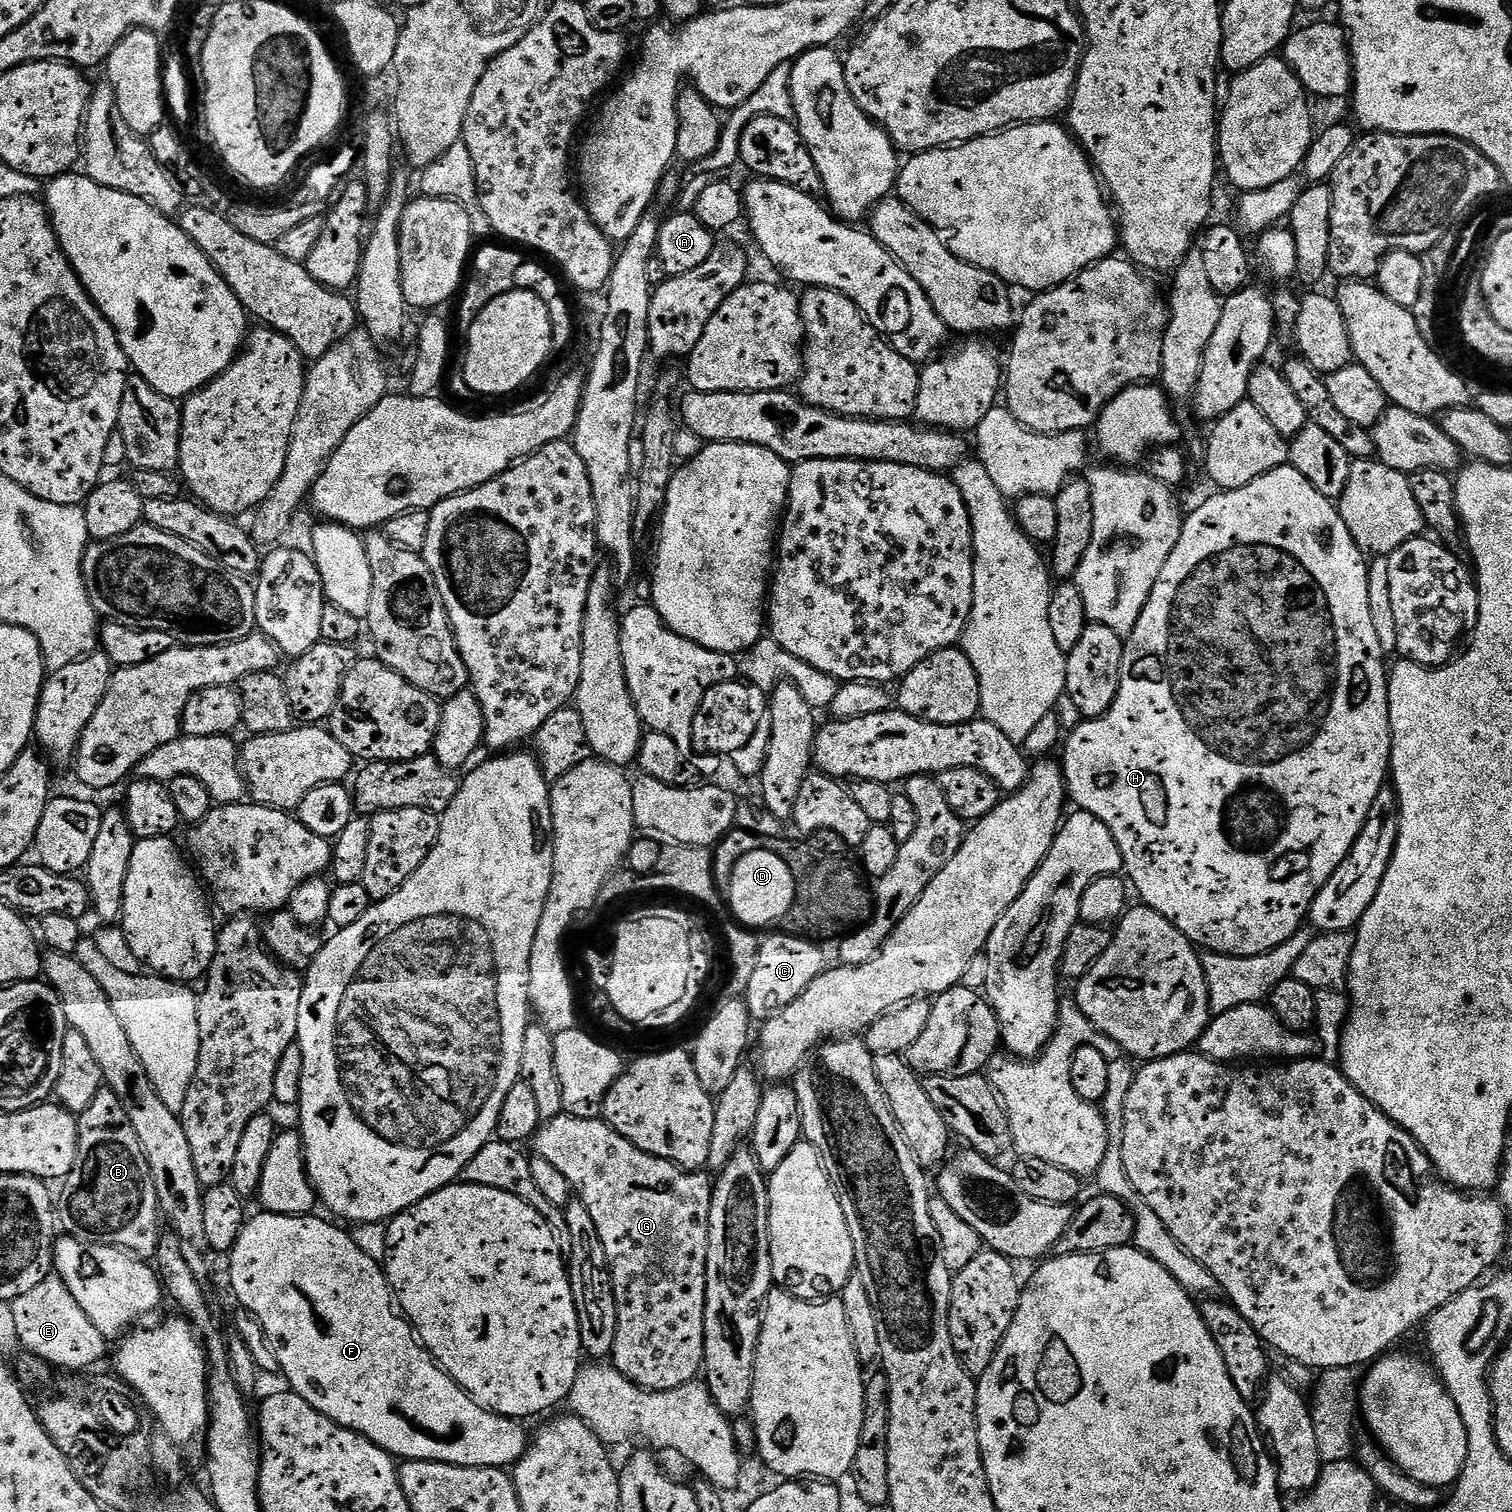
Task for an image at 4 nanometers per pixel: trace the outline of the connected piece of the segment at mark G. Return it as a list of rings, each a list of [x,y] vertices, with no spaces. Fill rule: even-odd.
[[[563,1115],[541,1123],[536,1135],[530,1141],[530,1148],[535,1155],[546,1158],[570,1182],[575,1199],[581,1200],[590,1210],[590,1218],[594,1218],[594,1226],[598,1230],[598,1238],[602,1238],[604,1253],[608,1259],[608,1272],[612,1276],[612,1292],[616,1296],[616,1341],[610,1357],[611,1367],[617,1368],[623,1376],[630,1378],[643,1388],[645,1392],[665,1392],[678,1390],[678,1386],[686,1386],[701,1375],[704,1366],[704,1319],[706,1318],[706,1254],[708,1253],[708,1227],[710,1226],[710,1206],[712,1205],[712,1189],[714,1180],[707,1171],[685,1172],[674,1162],[663,1160],[657,1156],[638,1150],[622,1134],[618,1134],[603,1119],[587,1120],[577,1116]]]

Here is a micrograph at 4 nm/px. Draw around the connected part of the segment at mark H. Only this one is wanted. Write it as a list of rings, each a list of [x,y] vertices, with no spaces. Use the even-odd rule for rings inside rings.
[[[1291,466],[1275,468],[1270,470],[1262,478],[1250,482],[1250,486],[1242,486],[1238,490],[1220,490],[1215,493],[1209,500],[1204,500],[1191,513],[1185,515],[1184,525],[1180,531],[1178,542],[1174,550],[1170,550],[1170,558],[1166,558],[1166,566],[1162,566],[1160,580],[1154,586],[1142,614],[1138,618],[1136,628],[1126,637],[1124,653],[1122,654],[1122,670],[1120,671],[1120,685],[1118,694],[1110,706],[1110,710],[1105,716],[1085,719],[1084,724],[1080,724],[1072,733],[1067,733],[1066,739],[1062,744],[1062,767],[1064,770],[1064,780],[1068,783],[1068,795],[1071,803],[1079,811],[1094,814],[1107,826],[1110,834],[1114,834],[1114,842],[1118,842],[1118,850],[1122,850],[1124,859],[1123,871],[1130,881],[1131,887],[1141,896],[1143,903],[1149,908],[1153,908],[1158,914],[1170,921],[1191,944],[1195,944],[1197,949],[1207,950],[1210,952],[1221,952],[1227,956],[1257,956],[1266,954],[1282,942],[1289,940],[1295,932],[1301,931],[1300,924],[1309,919],[1312,903],[1317,894],[1326,886],[1326,882],[1338,870],[1338,866],[1343,864],[1352,853],[1354,842],[1360,836],[1364,824],[1368,821],[1370,806],[1374,798],[1386,786],[1386,781],[1390,776],[1390,765],[1392,762],[1392,731],[1390,730],[1390,710],[1388,709],[1388,677],[1389,673],[1384,672],[1384,660],[1386,654],[1378,642],[1378,634],[1374,631],[1374,621],[1370,618],[1370,590],[1368,589],[1368,566],[1369,561],[1365,553],[1350,538],[1350,530],[1346,530],[1346,522],[1342,522],[1340,509],[1333,501],[1328,500],[1298,470]]]

